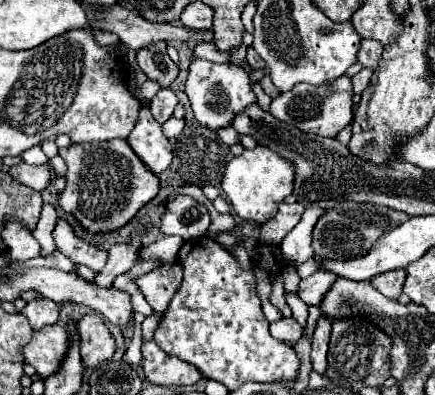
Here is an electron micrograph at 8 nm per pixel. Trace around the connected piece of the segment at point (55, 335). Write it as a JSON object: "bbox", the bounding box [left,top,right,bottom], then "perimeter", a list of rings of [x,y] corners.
{"bbox":[22,324,68,378],"perimeter":[[[52,324],[42,330],[34,330],[30,344],[22,348],[22,356],[24,362],[34,366],[42,378],[48,378],[58,370],[62,358],[66,356],[66,348],[68,330],[60,324]]]}

